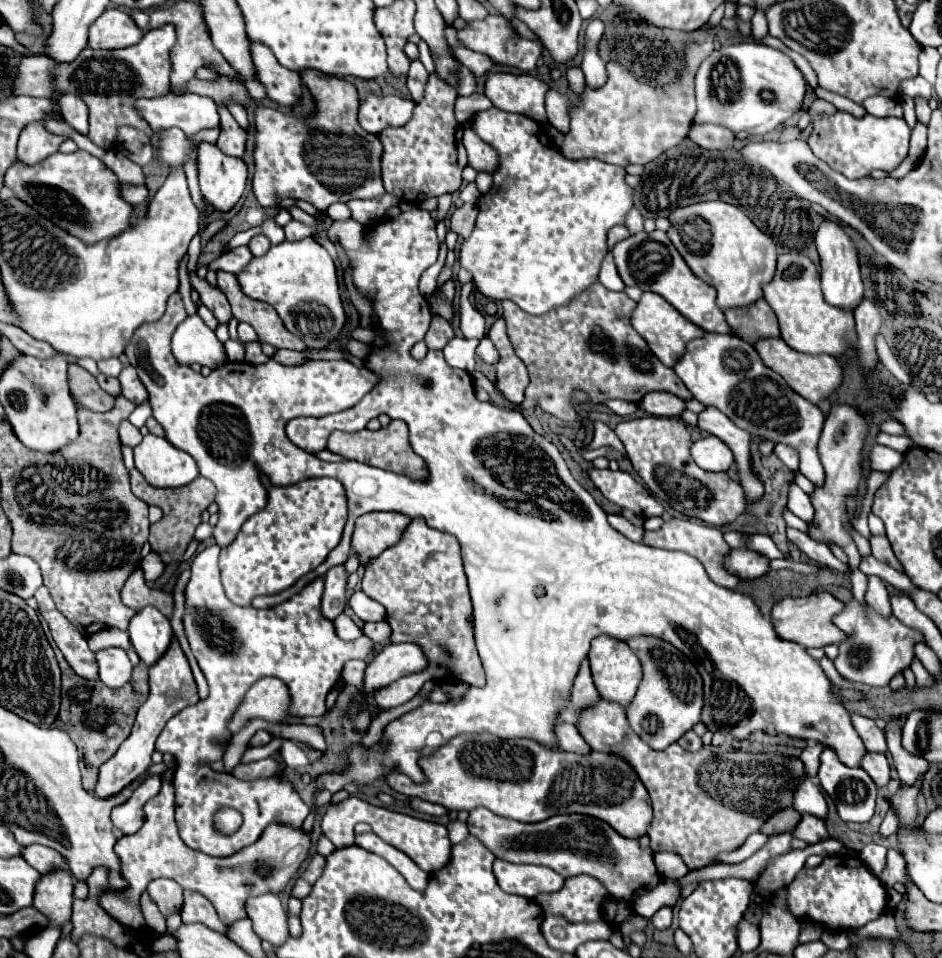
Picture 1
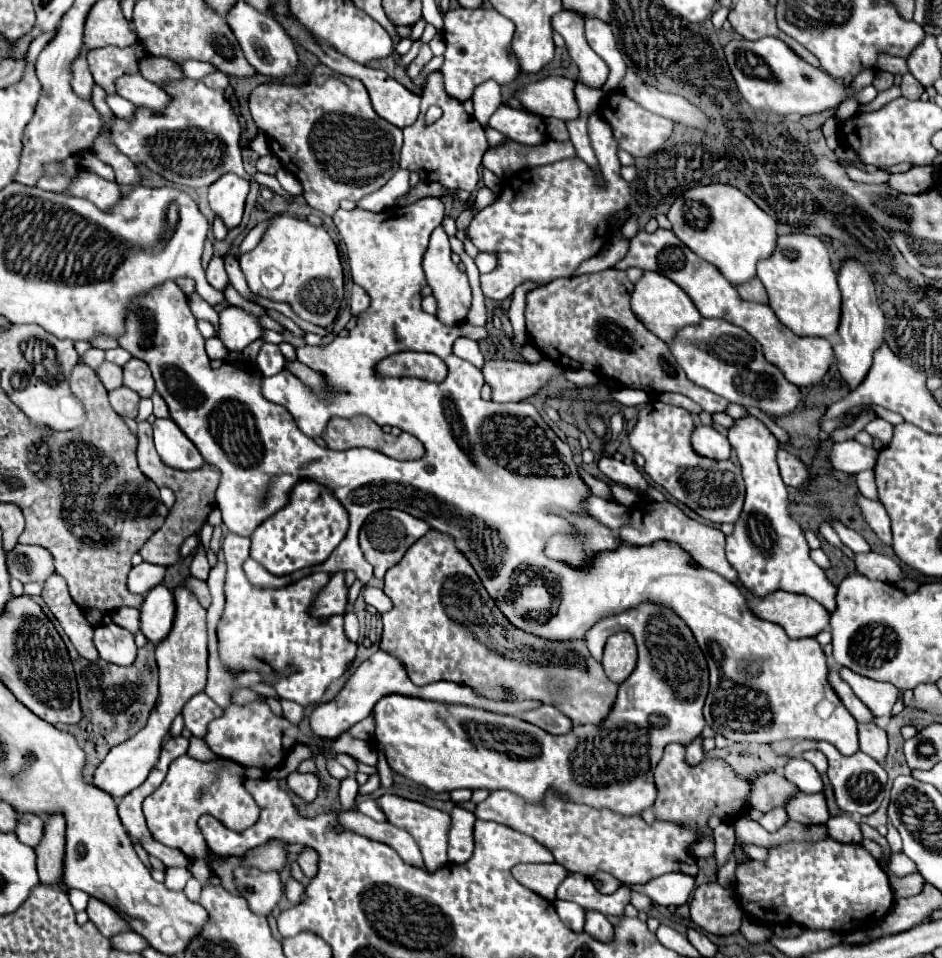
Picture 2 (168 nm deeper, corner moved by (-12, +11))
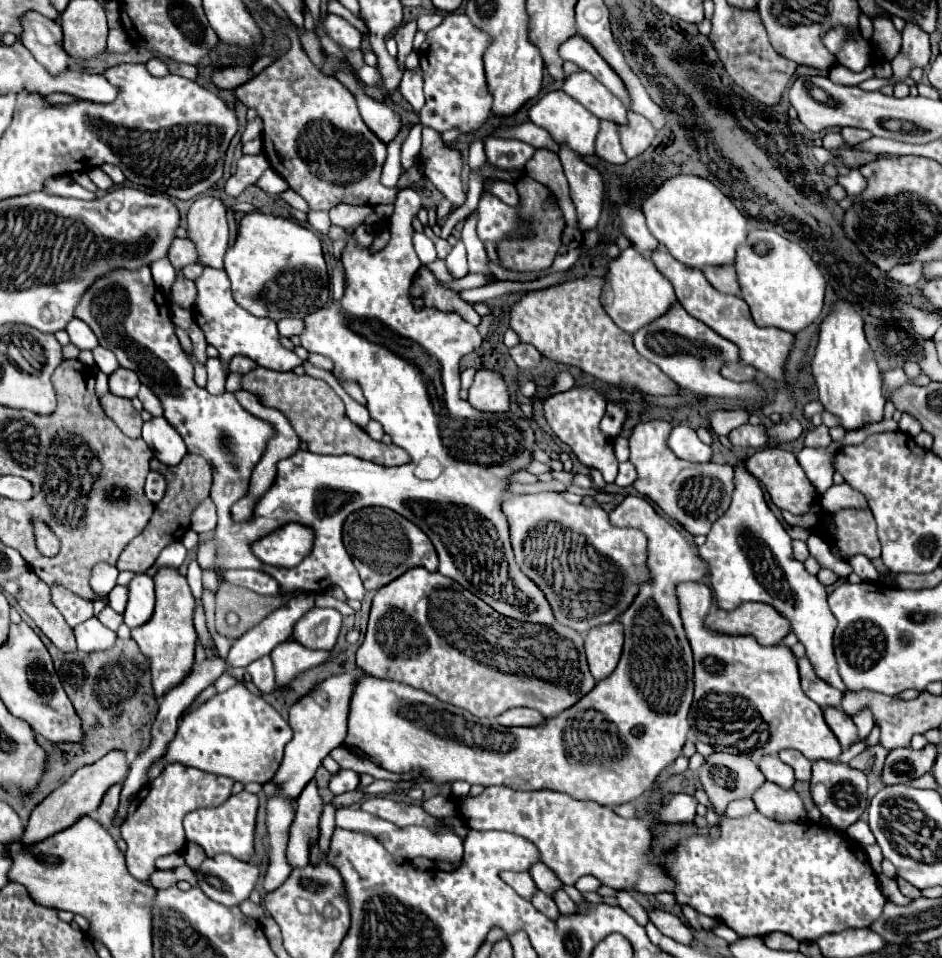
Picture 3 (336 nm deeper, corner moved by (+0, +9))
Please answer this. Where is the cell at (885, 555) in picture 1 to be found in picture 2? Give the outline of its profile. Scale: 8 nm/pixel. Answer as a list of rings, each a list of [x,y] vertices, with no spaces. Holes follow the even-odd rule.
[[[860,497],[858,499],[858,505],[864,513],[864,519],[868,521],[868,525],[874,529],[874,533],[880,537],[882,543],[886,545],[892,545],[892,531],[890,531],[890,517],[884,509],[882,503],[876,503],[876,501],[870,501],[866,497]]]

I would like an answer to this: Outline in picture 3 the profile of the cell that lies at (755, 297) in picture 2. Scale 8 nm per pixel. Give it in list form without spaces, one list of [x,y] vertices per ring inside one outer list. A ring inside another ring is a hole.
[[[704,267],[704,277],[718,289],[720,293],[730,293],[730,295],[740,295],[738,279],[734,267]]]

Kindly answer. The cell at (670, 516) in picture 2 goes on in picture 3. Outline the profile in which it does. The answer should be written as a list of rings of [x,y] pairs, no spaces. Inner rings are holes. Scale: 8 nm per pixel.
[[[626,497],[610,513],[610,521],[616,523],[616,527],[640,529],[648,537],[648,569],[652,573],[652,583],[640,585],[640,593],[634,603],[618,617],[624,625],[626,641],[620,665],[612,671],[612,675],[598,681],[588,695],[584,695],[568,711],[562,711],[562,715],[544,719],[540,727],[504,729],[494,719],[472,717],[468,711],[442,703],[422,689],[362,673],[350,699],[348,735],[344,745],[364,751],[372,763],[394,773],[406,773],[420,767],[424,769],[424,777],[432,783],[468,781],[470,785],[504,785],[520,791],[552,789],[610,807],[634,801],[648,791],[658,773],[676,761],[690,729],[688,711],[692,705],[694,669],[692,649],[680,617],[676,585],[684,581],[702,581],[708,567],[706,561],[700,559],[696,547],[688,543],[662,515],[658,515],[644,497]]]

